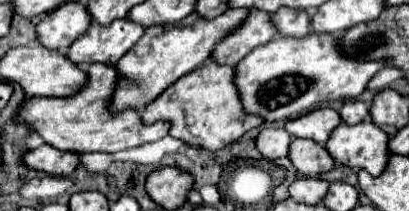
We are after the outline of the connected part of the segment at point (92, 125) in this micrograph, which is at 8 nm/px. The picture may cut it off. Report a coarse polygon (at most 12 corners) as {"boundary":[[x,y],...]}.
{"boundary":[[88,66],[66,98],[32,98],[20,120],[62,152],[156,142],[170,122],[112,110],[116,66]]}

